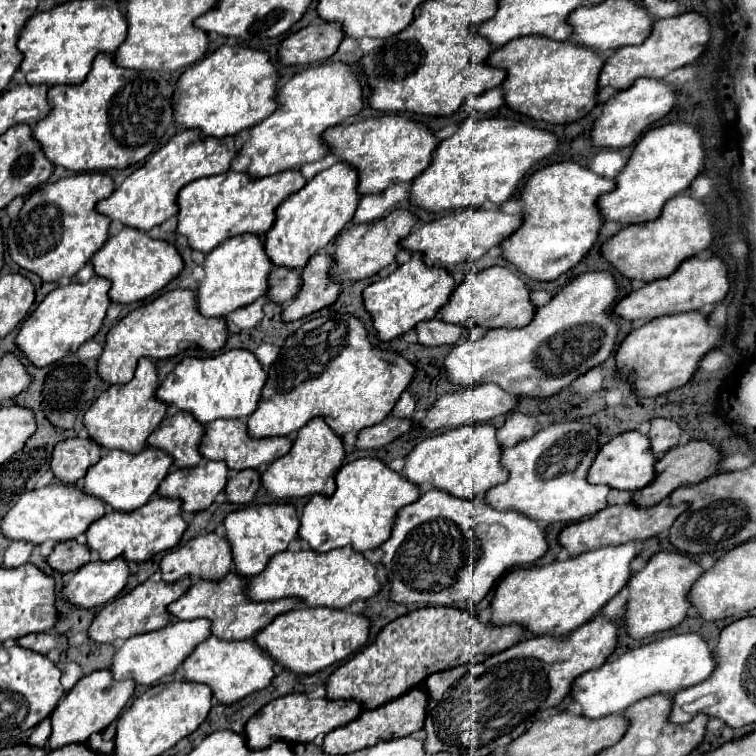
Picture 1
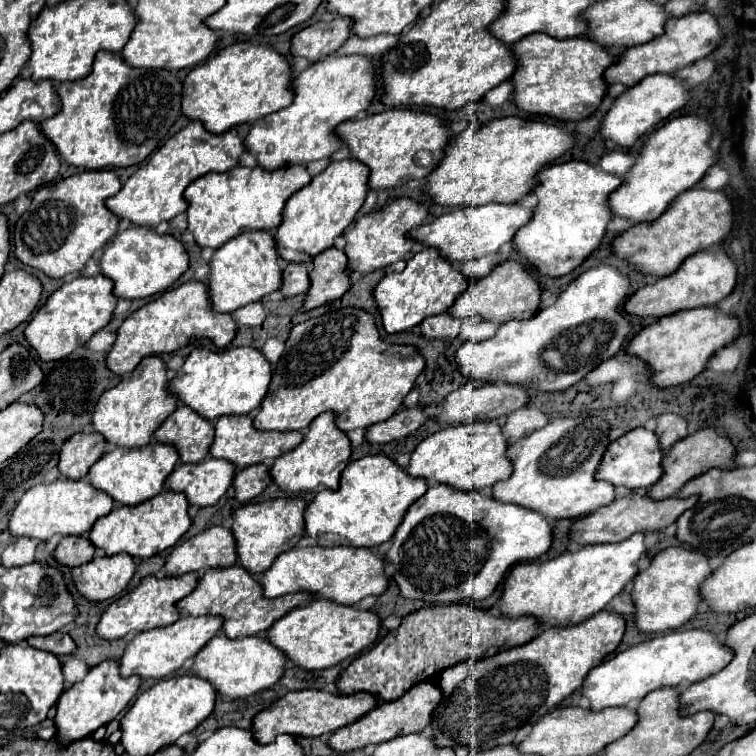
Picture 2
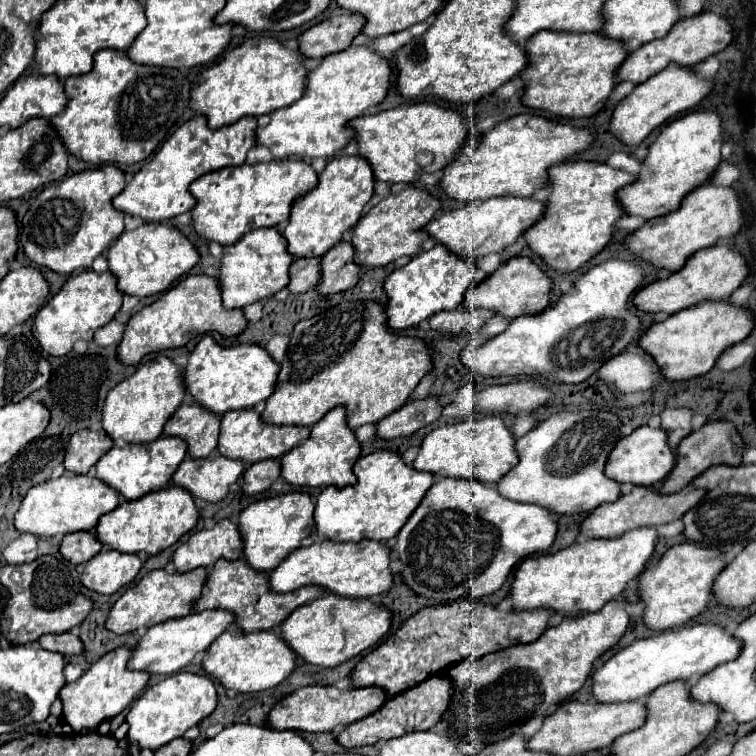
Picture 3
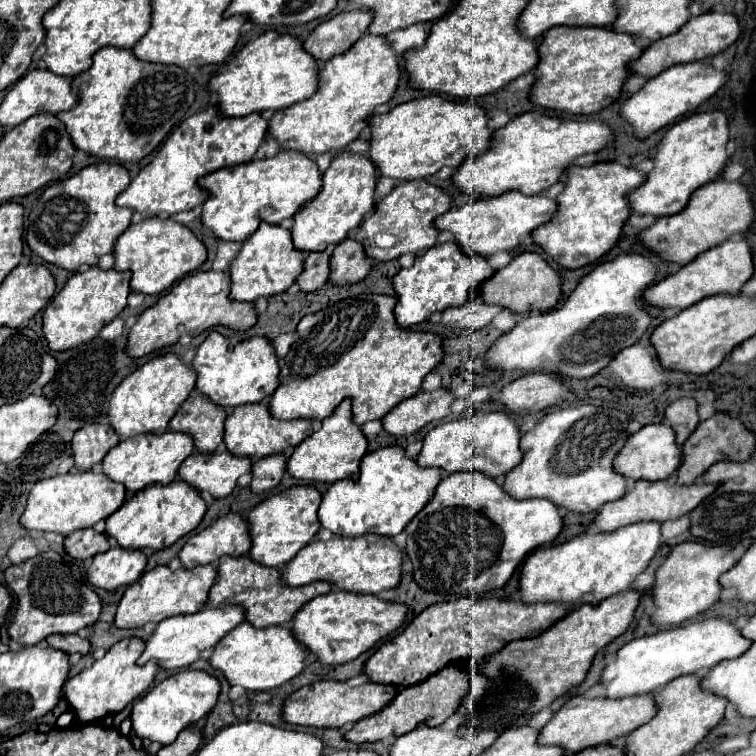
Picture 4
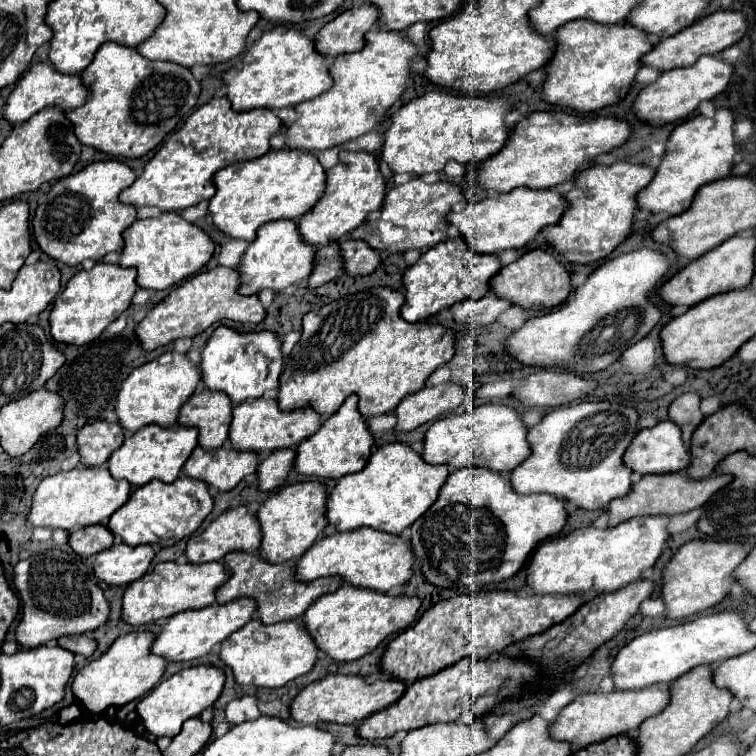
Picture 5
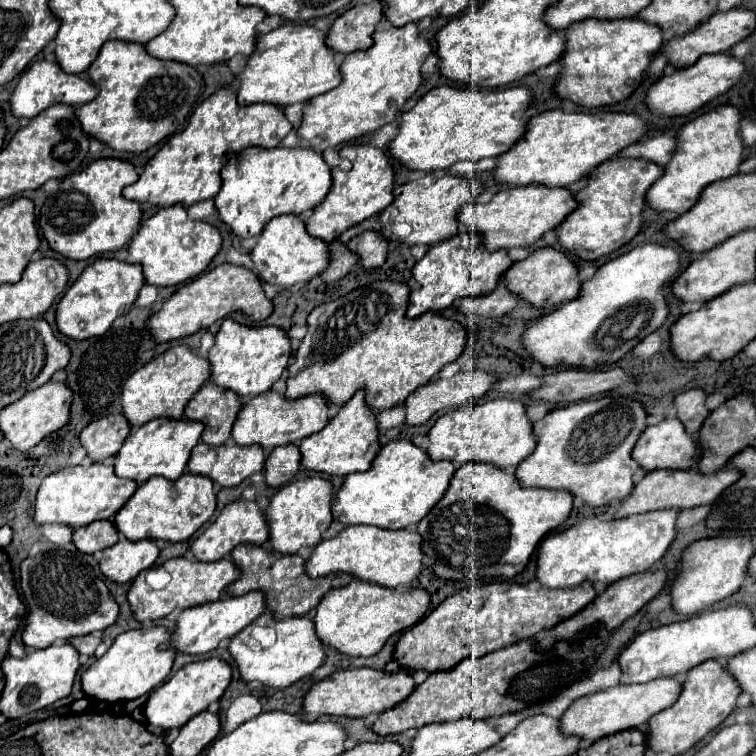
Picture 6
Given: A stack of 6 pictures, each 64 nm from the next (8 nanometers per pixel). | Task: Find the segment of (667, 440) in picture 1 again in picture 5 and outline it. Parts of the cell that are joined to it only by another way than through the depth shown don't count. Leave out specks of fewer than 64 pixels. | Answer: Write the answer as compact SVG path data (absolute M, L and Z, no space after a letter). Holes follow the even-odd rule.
M682 394L668 408L668 420L678 424L682 430L682 440L688 444L692 432L704 420L700 412L700 396L698 394Z

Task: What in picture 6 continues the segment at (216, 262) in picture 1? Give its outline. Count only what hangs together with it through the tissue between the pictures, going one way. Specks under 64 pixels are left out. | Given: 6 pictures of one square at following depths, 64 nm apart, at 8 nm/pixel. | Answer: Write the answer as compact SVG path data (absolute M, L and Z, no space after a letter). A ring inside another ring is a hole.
M278 216L266 224L262 234L258 236L256 246L250 250L252 270L258 274L258 278L266 284L276 284L280 288L288 288L296 282L310 282L314 276L322 272L328 264L326 256L328 244L322 244L322 240L314 240L306 228L304 222L298 216Z

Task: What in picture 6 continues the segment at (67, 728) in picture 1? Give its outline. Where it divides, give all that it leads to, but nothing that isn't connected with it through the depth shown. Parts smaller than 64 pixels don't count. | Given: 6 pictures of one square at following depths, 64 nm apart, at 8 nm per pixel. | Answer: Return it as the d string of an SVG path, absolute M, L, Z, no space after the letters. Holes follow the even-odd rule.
M150 626L120 634L106 650L106 654L94 660L80 676L82 692L98 702L118 702L134 700L154 690L160 682L164 682L174 662L174 652L158 652L158 644L166 640L166 632L168 630L162 626Z

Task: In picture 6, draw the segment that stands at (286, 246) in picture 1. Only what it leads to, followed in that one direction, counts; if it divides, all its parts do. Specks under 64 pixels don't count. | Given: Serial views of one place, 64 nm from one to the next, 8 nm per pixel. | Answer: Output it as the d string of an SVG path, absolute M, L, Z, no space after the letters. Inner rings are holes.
M344 144L340 156L352 162L348 172L332 168L332 186L326 198L314 208L312 216L306 220L306 232L322 242L334 242L348 228L364 222L370 216L376 216L390 204L390 192L394 190L394 170L390 166L388 154L376 150L368 144ZM328 234L328 240L326 240Z

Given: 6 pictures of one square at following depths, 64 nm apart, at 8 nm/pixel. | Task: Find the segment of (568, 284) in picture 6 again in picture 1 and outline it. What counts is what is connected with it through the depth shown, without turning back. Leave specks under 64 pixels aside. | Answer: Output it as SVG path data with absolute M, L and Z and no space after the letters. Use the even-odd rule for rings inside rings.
M492 266L480 272L470 272L464 282L454 288L438 316L448 324L462 324L466 328L518 328L526 326L534 316L534 306L528 298L528 288L512 268Z

